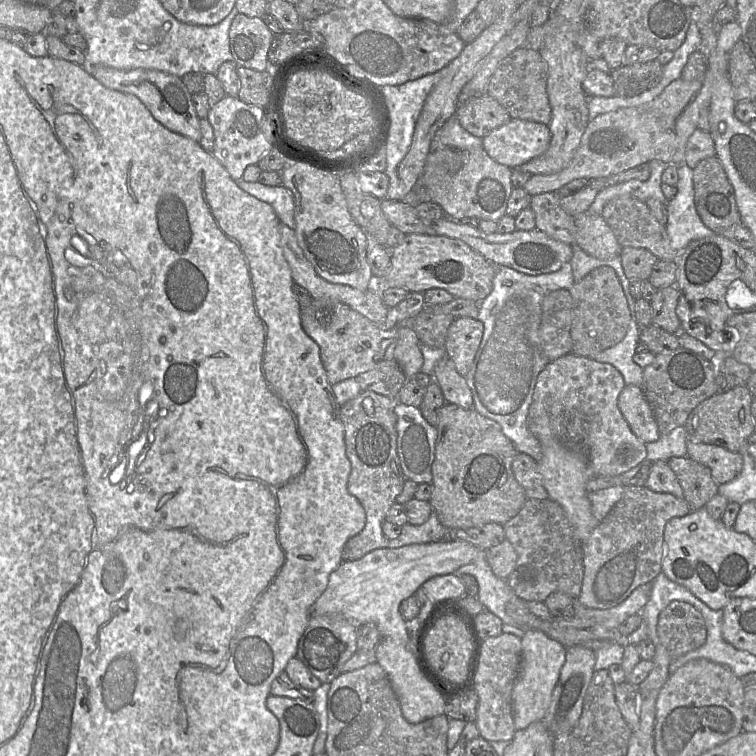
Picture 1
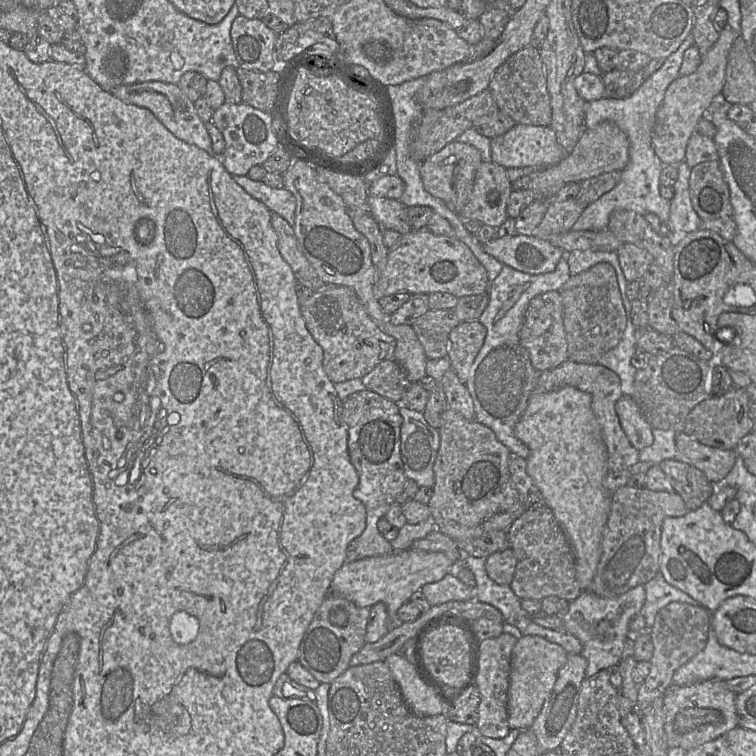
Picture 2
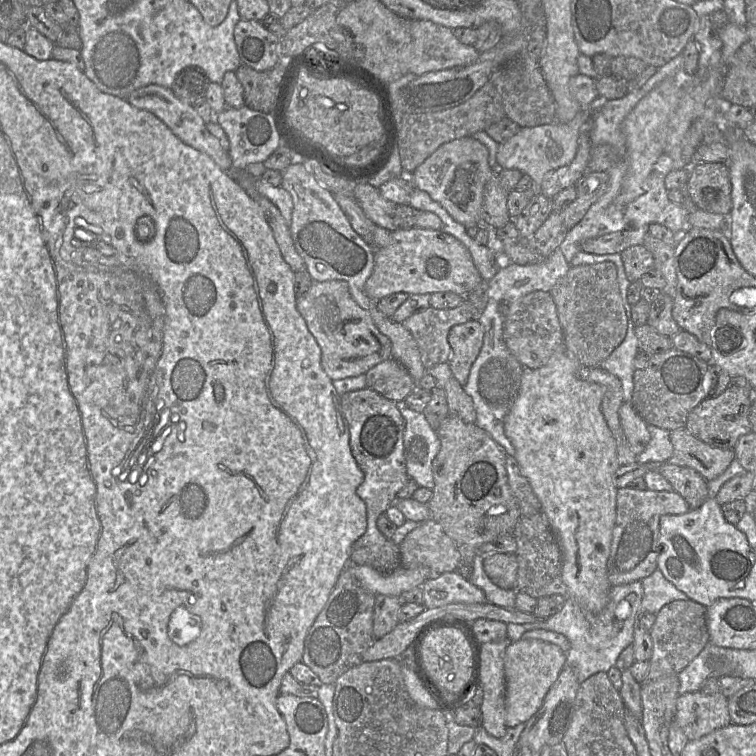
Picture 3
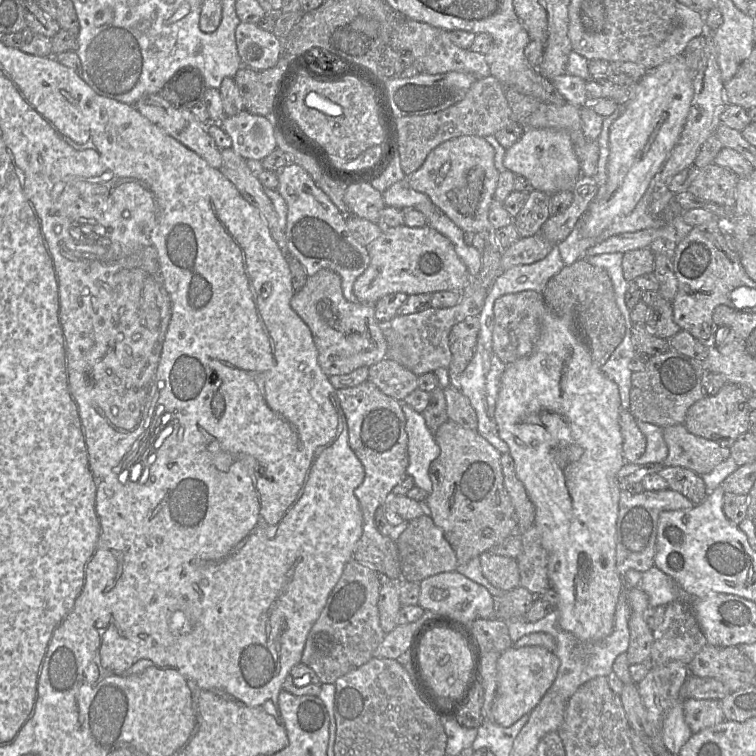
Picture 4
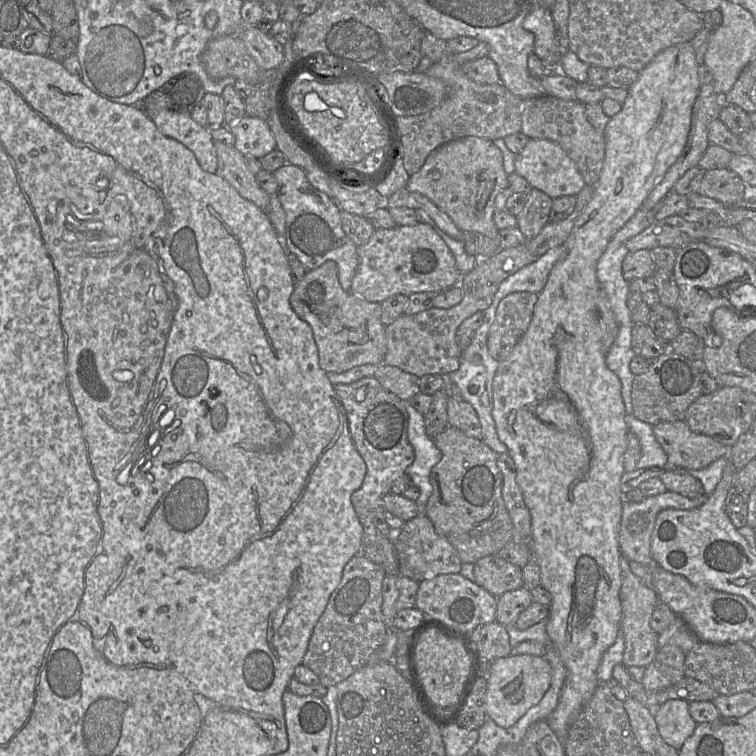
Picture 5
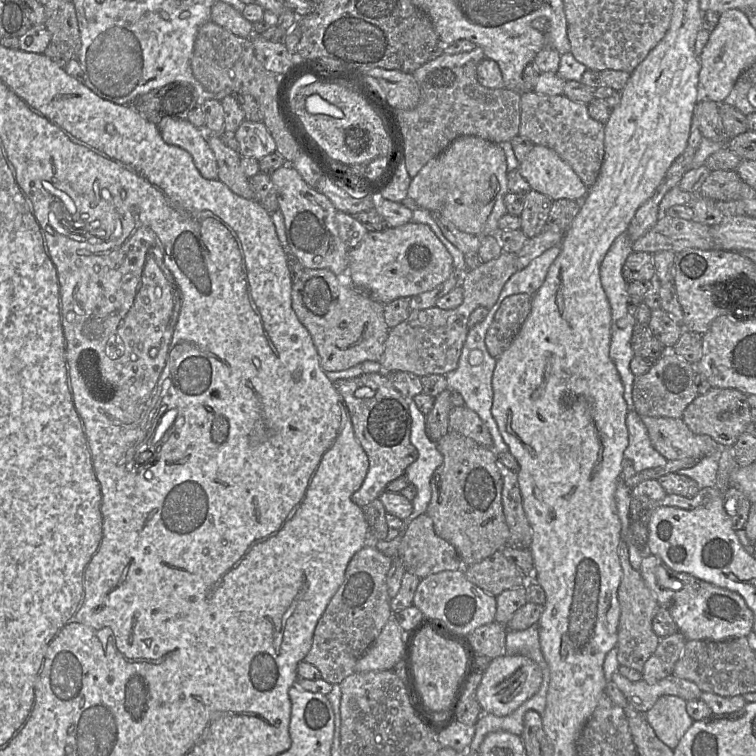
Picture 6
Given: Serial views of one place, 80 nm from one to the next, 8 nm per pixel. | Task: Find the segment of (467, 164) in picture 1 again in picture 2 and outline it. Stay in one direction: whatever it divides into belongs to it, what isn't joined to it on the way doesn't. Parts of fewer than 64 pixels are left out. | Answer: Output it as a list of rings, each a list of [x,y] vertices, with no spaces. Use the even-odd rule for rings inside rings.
[[[482,162],[474,179],[467,204],[457,213],[463,220],[478,220],[483,225],[500,227],[508,218],[507,205],[512,182],[507,170],[494,162]]]

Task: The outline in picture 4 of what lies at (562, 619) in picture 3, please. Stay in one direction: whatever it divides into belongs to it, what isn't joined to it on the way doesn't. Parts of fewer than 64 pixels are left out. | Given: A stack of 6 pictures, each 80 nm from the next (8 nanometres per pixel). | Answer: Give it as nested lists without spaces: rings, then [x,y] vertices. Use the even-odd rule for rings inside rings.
[[[633,569],[628,570],[624,574],[624,590],[619,595],[616,604],[613,631],[602,640],[584,642],[572,633],[563,630],[558,623],[559,615],[557,609],[536,622],[528,622],[523,618],[506,621],[512,643],[517,642],[524,635],[535,632],[549,633],[555,638],[555,649],[553,652],[559,658],[560,666],[556,678],[549,689],[554,689],[559,692],[564,699],[570,699],[576,690],[585,682],[597,676],[608,677],[613,671],[612,666],[616,657],[619,654],[626,652],[629,647],[630,633],[628,621],[631,610],[625,597],[625,589],[637,587],[641,581],[642,574],[642,572]]]

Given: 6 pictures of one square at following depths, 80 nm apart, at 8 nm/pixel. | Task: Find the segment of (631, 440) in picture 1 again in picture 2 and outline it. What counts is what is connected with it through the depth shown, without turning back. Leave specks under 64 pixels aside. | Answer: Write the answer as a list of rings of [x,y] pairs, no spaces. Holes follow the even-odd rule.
[[[567,359],[558,367],[539,373],[535,392],[556,391],[565,386],[572,386],[591,395],[591,408],[600,425],[602,439],[607,449],[609,471],[626,470],[635,465],[639,461],[639,451],[627,438],[615,410],[616,402],[623,395],[619,376],[600,364],[583,364]]]

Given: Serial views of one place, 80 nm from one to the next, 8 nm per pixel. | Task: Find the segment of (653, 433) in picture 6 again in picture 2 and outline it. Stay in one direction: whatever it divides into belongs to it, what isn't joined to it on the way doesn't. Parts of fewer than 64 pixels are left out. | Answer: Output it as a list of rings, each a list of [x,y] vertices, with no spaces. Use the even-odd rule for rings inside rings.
[[[684,431],[677,432],[675,445],[674,459],[696,467],[711,483],[723,479],[730,472],[737,458],[735,450],[704,445]]]

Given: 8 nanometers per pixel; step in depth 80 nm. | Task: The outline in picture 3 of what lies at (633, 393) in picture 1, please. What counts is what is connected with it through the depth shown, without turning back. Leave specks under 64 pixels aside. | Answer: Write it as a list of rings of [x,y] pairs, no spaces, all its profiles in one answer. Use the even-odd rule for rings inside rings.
[[[624,402],[618,413],[621,427],[631,450],[636,455],[640,454],[650,441],[647,423],[640,417],[630,402]]]

